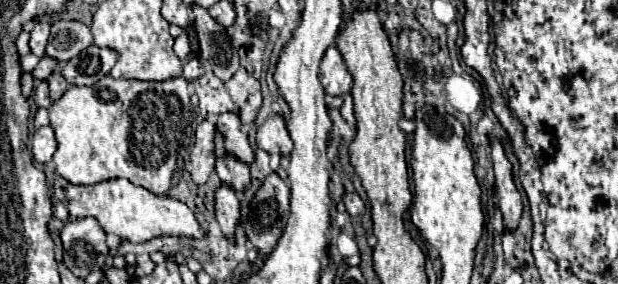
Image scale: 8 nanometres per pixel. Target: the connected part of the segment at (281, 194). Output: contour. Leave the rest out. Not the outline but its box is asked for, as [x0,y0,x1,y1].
[243,173,289,259]

